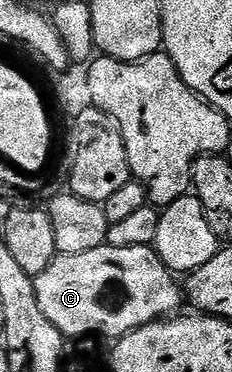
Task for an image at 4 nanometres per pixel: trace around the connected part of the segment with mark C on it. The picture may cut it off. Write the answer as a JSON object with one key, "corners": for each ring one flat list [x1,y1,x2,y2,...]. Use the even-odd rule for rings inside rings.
{"corners":[[106,243,95,251,83,251,83,255,63,253,54,257,47,271,35,279,35,299,39,299,39,311,43,311,43,315,47,315,47,319,51,319,51,323,66,338,100,335,102,338,120,339,131,330,149,325,152,321,172,318,180,310,177,308,181,301,183,305,183,289,178,278,162,263,156,248,147,245,111,247]]}

